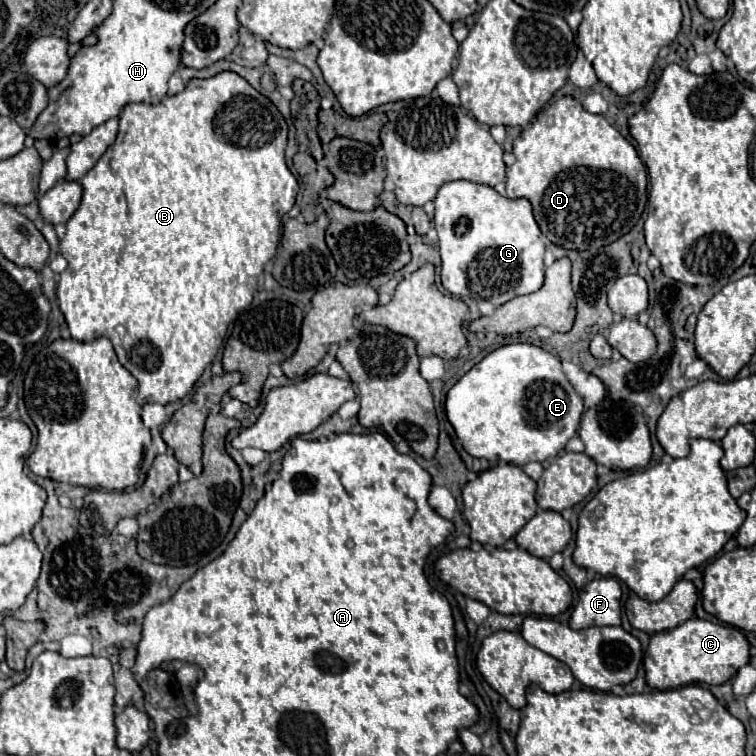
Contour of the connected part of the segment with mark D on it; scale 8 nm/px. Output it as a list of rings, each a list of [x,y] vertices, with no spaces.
[[[563,96],[545,106],[513,142],[513,154],[515,164],[507,170],[507,196],[527,198],[533,204],[533,216],[541,232],[561,248],[597,252],[625,236],[643,214],[647,202],[647,170],[635,148],[607,122],[605,116],[583,110],[581,102],[571,96]]]

